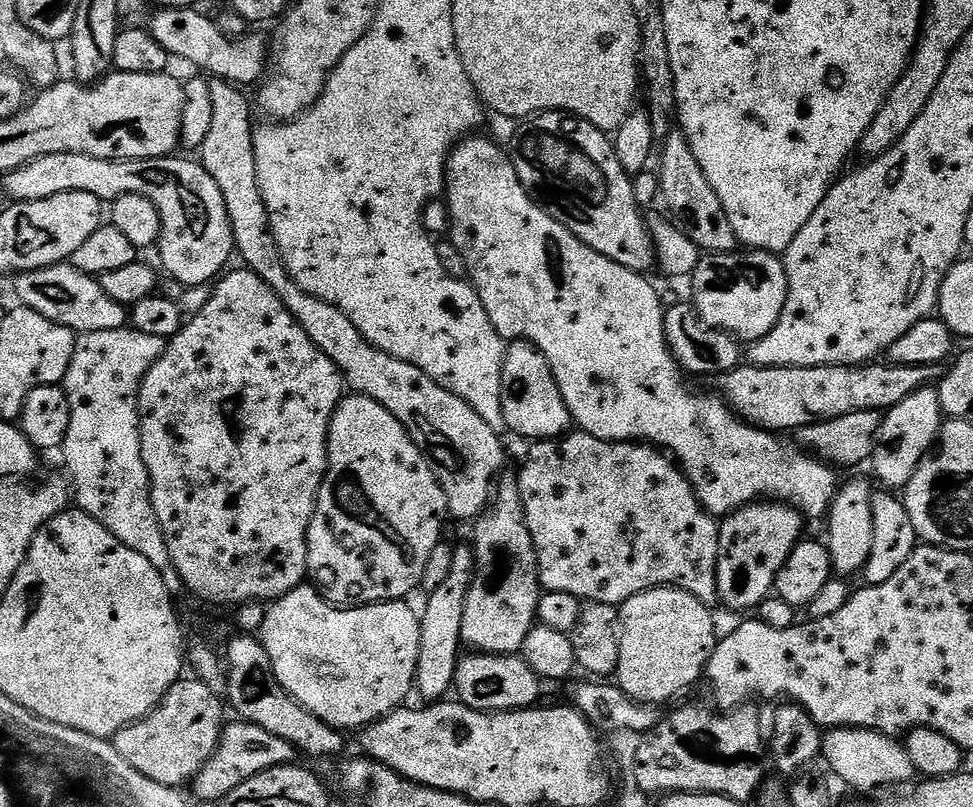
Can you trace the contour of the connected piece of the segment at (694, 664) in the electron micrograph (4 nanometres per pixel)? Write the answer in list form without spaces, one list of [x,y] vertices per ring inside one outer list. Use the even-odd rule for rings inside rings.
[[[652,588],[619,605],[619,609],[620,661],[614,676],[624,693],[633,696],[640,704],[664,706],[667,700],[674,699],[699,676],[701,679],[705,675],[708,659],[718,643],[716,624],[712,621],[713,609],[709,605],[703,604],[689,592],[683,592],[681,588]]]

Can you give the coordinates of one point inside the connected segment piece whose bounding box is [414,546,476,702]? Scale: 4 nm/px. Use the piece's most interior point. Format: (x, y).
(441, 622)

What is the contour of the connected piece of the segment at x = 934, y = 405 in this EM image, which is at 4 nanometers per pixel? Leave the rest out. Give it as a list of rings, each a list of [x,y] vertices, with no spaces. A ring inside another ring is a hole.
[[[932,386],[919,388],[917,392],[910,394],[910,398],[898,402],[898,406],[883,413],[870,467],[876,471],[876,476],[885,489],[907,488],[914,470],[918,470],[924,457],[932,451],[940,435],[940,425],[945,419],[944,407],[940,404],[940,393]]]

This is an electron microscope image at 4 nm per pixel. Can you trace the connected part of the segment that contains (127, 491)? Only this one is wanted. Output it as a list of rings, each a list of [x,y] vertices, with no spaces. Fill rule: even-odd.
[[[128,326],[118,330],[85,332],[77,339],[74,358],[70,358],[70,368],[62,381],[71,407],[70,426],[62,445],[62,453],[74,484],[77,507],[106,526],[124,546],[146,558],[160,573],[169,596],[179,600],[185,596],[187,588],[170,558],[169,547],[166,546],[157,515],[154,514],[149,474],[142,458],[140,432],[140,383],[152,369],[152,364],[158,362],[165,347],[166,341],[162,338],[142,334]]]

